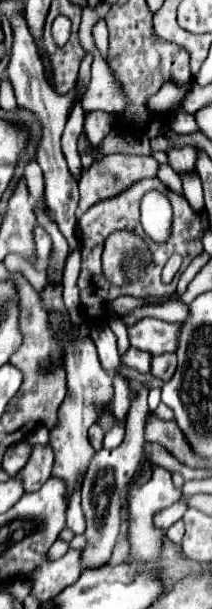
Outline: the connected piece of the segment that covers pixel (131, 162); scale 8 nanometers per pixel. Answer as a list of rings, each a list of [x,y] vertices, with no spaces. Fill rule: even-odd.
[[[109,155],[109,157],[103,157],[101,161],[91,163],[91,167],[83,173],[83,177],[79,181],[79,193],[81,193],[79,211],[83,213],[91,205],[127,191],[133,183],[137,183],[141,179],[157,177],[157,169],[159,169],[159,163],[151,155],[143,155],[143,157],[139,157],[139,155]]]

